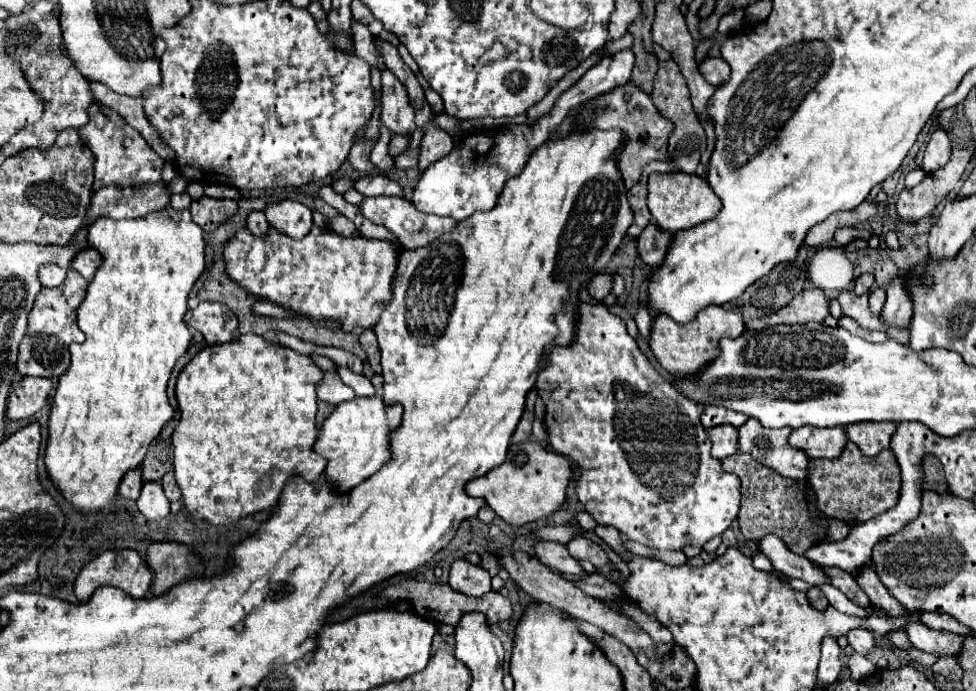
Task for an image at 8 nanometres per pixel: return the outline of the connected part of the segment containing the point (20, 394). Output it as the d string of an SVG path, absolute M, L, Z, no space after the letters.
M24 376L8 394L6 416L14 422L34 416L48 400L52 382L48 378Z

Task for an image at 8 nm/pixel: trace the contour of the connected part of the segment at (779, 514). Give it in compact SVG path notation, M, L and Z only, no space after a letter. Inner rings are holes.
M736 452L730 458L722 460L722 468L742 480L742 506L738 514L738 526L746 540L758 542L766 534L776 534L788 550L800 556L812 544L822 542L828 518L818 510L816 494L812 492L812 486L806 480L784 478L744 452Z

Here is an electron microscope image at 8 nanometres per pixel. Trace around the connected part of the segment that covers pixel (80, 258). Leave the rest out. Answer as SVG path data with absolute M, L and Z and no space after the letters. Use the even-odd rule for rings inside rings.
M84 248L84 250L80 250L76 254L76 258L72 262L72 268L78 270L90 282L90 278L96 274L100 262L102 262L102 258L100 258L100 254L94 248Z

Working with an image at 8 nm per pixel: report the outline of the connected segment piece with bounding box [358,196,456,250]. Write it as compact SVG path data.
M374 196L374 198L364 198L358 208L360 208L360 214L366 216L370 222L382 224L390 232L394 232L396 238L400 240L402 248L410 248L410 250L430 244L432 240L436 240L438 236L442 236L446 230L450 230L450 228L456 226L456 222L452 218L440 218L440 216L424 214L424 212L416 210L412 206L412 202L408 202L408 200L400 198L400 196Z

